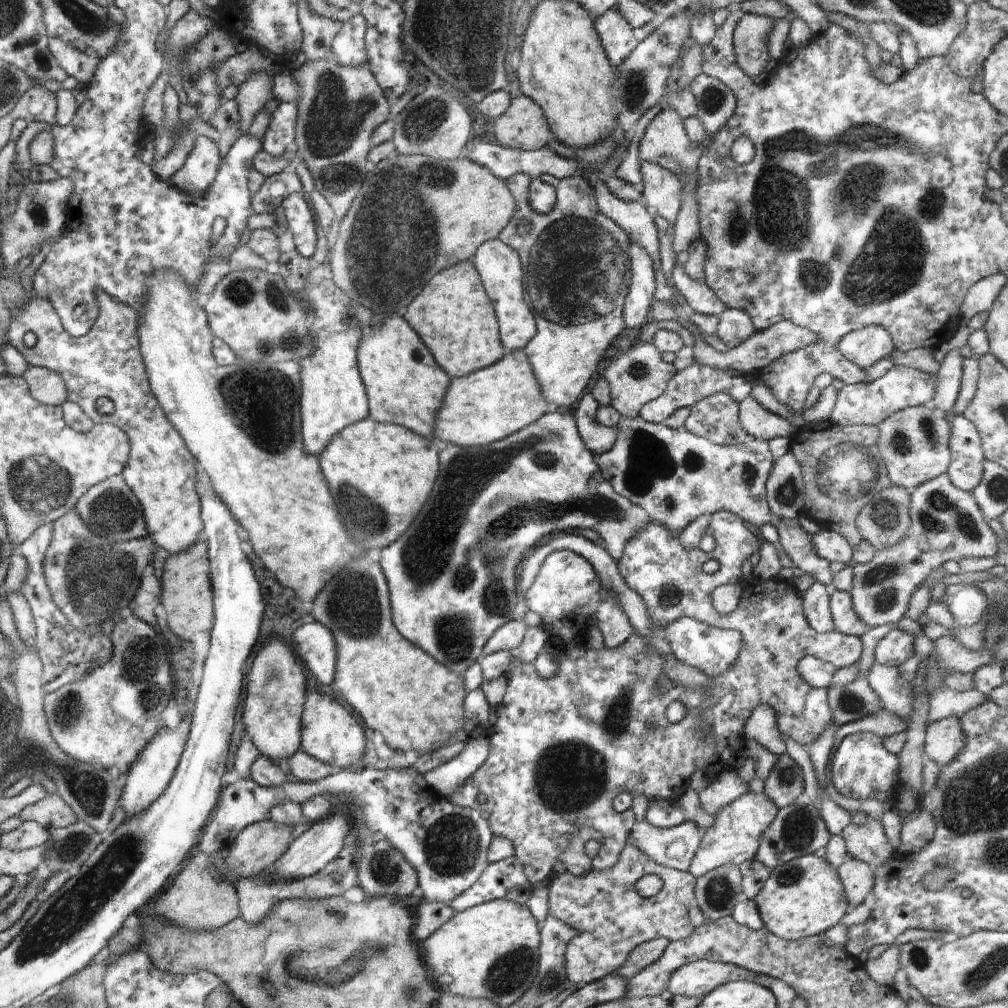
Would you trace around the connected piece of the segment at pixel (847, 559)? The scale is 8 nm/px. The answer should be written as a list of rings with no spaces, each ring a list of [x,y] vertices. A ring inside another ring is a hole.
[[[820,529],[816,534],[810,535],[810,540],[818,556],[828,563],[842,562],[846,565],[852,563],[853,548],[838,532]]]

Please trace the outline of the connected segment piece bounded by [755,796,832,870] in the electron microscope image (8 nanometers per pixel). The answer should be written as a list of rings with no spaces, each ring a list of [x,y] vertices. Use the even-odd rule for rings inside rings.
[[[800,796],[792,805],[778,809],[772,823],[764,828],[764,832],[760,834],[760,846],[755,860],[762,862],[768,870],[772,870],[794,858],[815,854],[818,849],[828,845],[830,838],[832,835],[820,816],[819,806],[806,803],[806,800]]]

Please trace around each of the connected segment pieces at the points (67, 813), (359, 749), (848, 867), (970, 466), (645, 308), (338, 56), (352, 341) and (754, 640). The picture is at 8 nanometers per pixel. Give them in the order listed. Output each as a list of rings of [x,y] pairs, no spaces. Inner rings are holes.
[[[58,793],[46,795],[42,800],[23,808],[18,817],[22,821],[34,821],[49,829],[60,828],[78,822],[79,817]]]
[[[313,690],[307,696],[304,711],[304,748],[306,754],[332,766],[349,769],[358,766],[364,752],[364,730],[342,704],[332,697]]]
[[[848,856],[844,864],[840,864],[837,872],[850,909],[864,903],[866,896],[873,890],[875,870],[866,862]]]
[[[952,414],[949,438],[951,455],[947,474],[952,484],[964,491],[974,491],[982,480],[985,457],[982,440],[976,426],[964,416]]]
[[[630,242],[628,256],[631,274],[623,316],[626,328],[640,329],[647,323],[646,316],[654,302],[655,273],[648,252],[636,242]]]
[[[360,14],[342,22],[340,32],[331,42],[334,60],[339,65],[358,66],[368,63],[366,32],[367,21]]]
[[[328,261],[315,266],[307,278],[305,289],[301,291],[301,295],[313,312],[311,332],[315,334],[317,345],[314,355],[299,362],[303,368],[301,374],[303,448],[318,458],[324,452],[324,448],[330,444],[332,436],[336,436],[338,432],[342,432],[344,428],[350,427],[353,423],[369,417],[367,393],[362,380],[360,380],[358,364],[359,344],[363,339],[363,331],[358,328],[350,328],[348,324],[342,322],[342,314],[352,304],[352,300],[335,284],[334,274],[330,272]]]
[[[717,511],[712,515],[707,532],[710,532],[716,541],[716,546],[712,552],[703,552],[699,547],[692,548],[687,551],[682,545],[678,538],[674,537],[672,530],[664,524],[655,524],[649,521],[632,540],[628,540],[627,544],[624,544],[624,551],[622,557],[617,562],[620,574],[625,578],[626,585],[630,589],[633,589],[642,598],[645,603],[646,610],[648,610],[648,616],[650,616],[650,622],[652,626],[657,630],[661,631],[663,638],[668,642],[672,655],[675,660],[696,668],[699,672],[702,672],[706,678],[710,678],[710,686],[708,690],[698,690],[698,688],[688,688],[688,686],[682,686],[673,683],[670,685],[661,685],[660,682],[671,681],[670,676],[664,672],[664,666],[668,660],[664,660],[662,654],[658,654],[649,639],[644,639],[644,636],[639,636],[635,633],[628,616],[624,614],[624,611],[618,606],[618,603],[613,599],[613,593],[607,591],[599,581],[597,573],[592,569],[590,562],[587,562],[582,556],[575,554],[568,550],[559,550],[548,554],[540,566],[539,573],[536,575],[532,586],[526,591],[524,602],[525,608],[530,611],[537,612],[543,620],[542,628],[548,632],[549,635],[554,635],[553,642],[560,647],[564,656],[557,666],[556,676],[553,676],[550,680],[544,680],[537,676],[536,669],[533,663],[524,661],[515,661],[514,652],[510,651],[498,651],[490,653],[489,655],[483,655],[477,658],[477,662],[481,666],[483,672],[483,678],[486,680],[492,680],[509,673],[507,676],[507,687],[505,688],[505,695],[503,696],[502,702],[495,708],[497,714],[497,721],[494,725],[494,734],[489,738],[489,755],[487,760],[468,778],[465,783],[455,792],[452,793],[448,800],[455,805],[471,808],[472,810],[481,812],[481,814],[488,821],[490,830],[493,832],[495,837],[504,837],[510,839],[513,842],[514,856],[522,863],[526,878],[529,883],[534,886],[538,883],[546,883],[552,867],[558,860],[564,863],[566,870],[577,877],[588,874],[593,869],[597,871],[603,871],[610,868],[613,864],[616,864],[618,856],[622,852],[624,845],[627,844],[630,839],[631,831],[633,830],[636,818],[634,812],[629,810],[617,811],[613,808],[613,800],[615,796],[620,793],[629,793],[633,797],[644,796],[646,799],[654,800],[666,800],[666,801],[678,801],[678,799],[684,794],[685,784],[688,782],[690,776],[695,772],[697,768],[706,767],[709,763],[712,764],[718,762],[718,766],[728,766],[736,757],[740,756],[740,752],[744,749],[745,742],[747,739],[744,737],[744,726],[750,719],[754,708],[758,704],[769,704],[772,710],[775,712],[776,725],[780,734],[784,738],[794,740],[796,744],[809,746],[824,732],[824,728],[827,728],[833,722],[833,715],[828,705],[828,687],[819,688],[812,687],[806,680],[802,680],[802,676],[798,674],[797,666],[798,662],[806,656],[812,656],[816,659],[822,660],[823,662],[832,664],[836,669],[842,667],[854,666],[858,663],[862,653],[862,644],[860,637],[843,634],[838,630],[834,630],[828,634],[822,634],[815,632],[806,621],[803,612],[803,598],[797,588],[786,579],[783,579],[780,575],[770,578],[770,580],[764,580],[764,582],[757,584],[754,587],[745,586],[743,593],[744,595],[738,602],[738,607],[731,614],[720,614],[716,612],[716,608],[712,605],[712,590],[718,588],[721,585],[734,585],[740,584],[742,578],[742,565],[749,559],[754,552],[759,549],[759,541],[757,537],[745,527],[744,521],[730,513],[728,511]],[[708,560],[716,560],[720,565],[720,568],[714,572],[714,574],[706,574],[702,570],[702,566]],[[594,621],[595,626],[598,626],[602,632],[602,636],[605,642],[605,647],[602,649],[590,649],[586,647],[586,633],[588,631],[589,623]],[[659,688],[667,688],[667,692],[659,692]],[[677,700],[684,704],[686,708],[686,716],[672,724],[667,721],[665,711],[671,702]],[[478,794],[484,794],[486,796],[486,803],[480,804],[478,802]],[[590,840],[595,840],[601,843],[596,856],[591,859],[585,853],[585,844]]]

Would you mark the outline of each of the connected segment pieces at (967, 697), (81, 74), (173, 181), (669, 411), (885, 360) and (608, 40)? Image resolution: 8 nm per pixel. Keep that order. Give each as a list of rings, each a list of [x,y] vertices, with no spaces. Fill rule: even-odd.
[[[945,685],[935,689],[929,701],[928,720],[926,726],[944,718],[962,718],[968,710],[980,706],[986,700],[986,695],[977,688],[965,692],[950,690]]]
[[[51,38],[51,49],[57,54],[59,64],[67,72],[67,76],[74,76],[78,82],[87,85],[92,79],[95,80],[95,72],[100,64],[101,58],[96,56],[90,56],[80,50],[65,43],[62,39]]]
[[[198,137],[184,165],[167,178],[168,184],[189,195],[200,194],[212,185],[221,160],[214,141]]]
[[[697,361],[693,362],[688,368],[684,370],[678,370],[674,377],[668,382],[664,393],[655,400],[644,404],[644,407],[640,410],[639,416],[650,423],[662,423],[665,424],[667,419],[680,408],[691,408],[704,398],[718,394],[722,392],[728,394],[732,400],[740,403],[742,400],[746,400],[752,391],[752,378],[750,375],[743,374],[742,372],[736,372],[736,370],[718,370],[718,368],[712,368],[712,366],[705,366],[699,364]]]
[[[871,325],[852,330],[842,336],[838,350],[846,360],[862,368],[865,382],[881,378],[895,366],[890,358],[895,350],[894,342],[882,326]]]
[[[616,7],[594,19],[594,28],[614,69],[637,48],[633,29]]]

